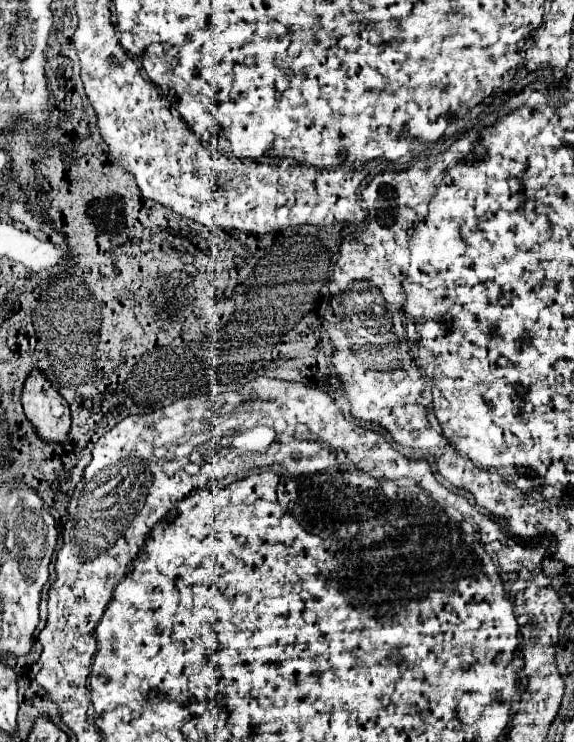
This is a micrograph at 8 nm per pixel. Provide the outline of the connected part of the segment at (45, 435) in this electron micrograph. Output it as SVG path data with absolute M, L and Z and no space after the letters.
M34 369L26 377L22 407L44 441L64 443L70 431L70 409L64 397L52 387L44 371Z

